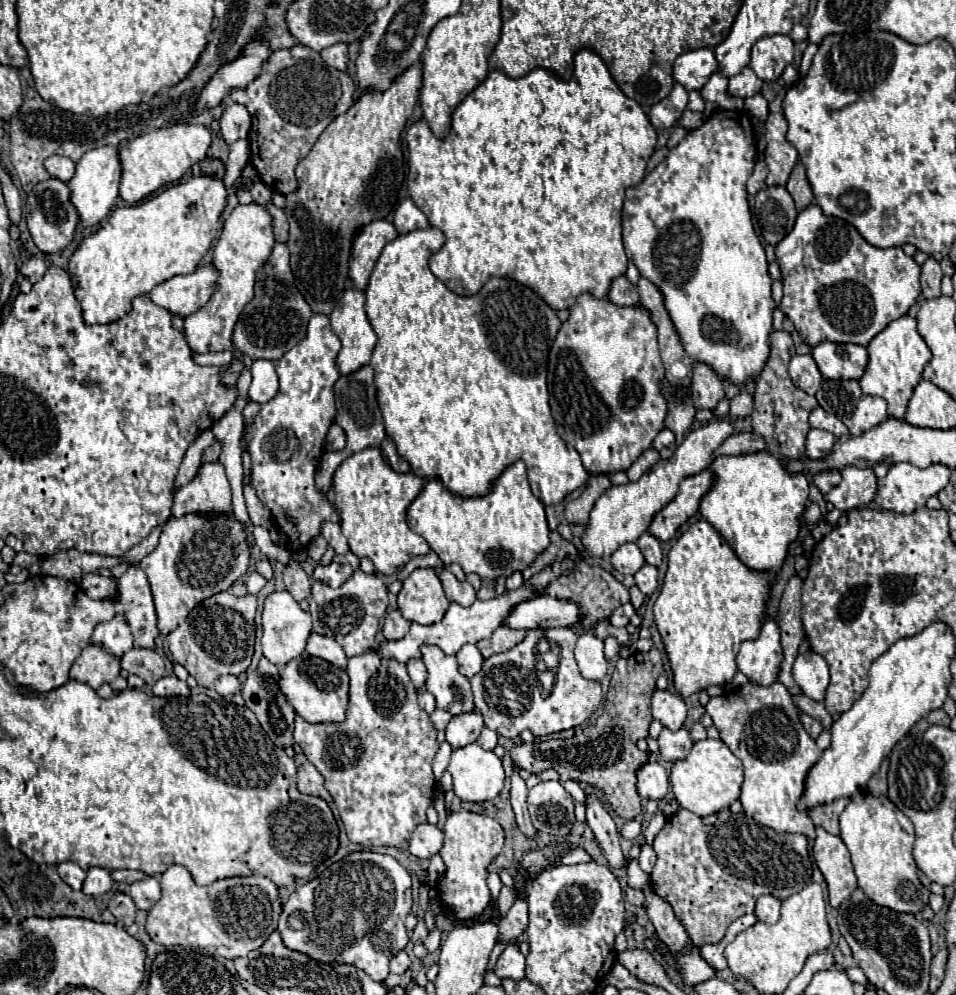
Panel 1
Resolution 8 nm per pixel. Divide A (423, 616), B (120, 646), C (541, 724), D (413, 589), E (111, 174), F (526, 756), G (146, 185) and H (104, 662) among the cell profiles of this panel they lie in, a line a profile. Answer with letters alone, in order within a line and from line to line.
A D
B
C
E
F
G
H

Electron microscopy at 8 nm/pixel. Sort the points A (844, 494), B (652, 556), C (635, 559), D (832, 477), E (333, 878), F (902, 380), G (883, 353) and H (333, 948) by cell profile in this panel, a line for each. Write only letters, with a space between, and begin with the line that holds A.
A
B
C
D
E H
F G

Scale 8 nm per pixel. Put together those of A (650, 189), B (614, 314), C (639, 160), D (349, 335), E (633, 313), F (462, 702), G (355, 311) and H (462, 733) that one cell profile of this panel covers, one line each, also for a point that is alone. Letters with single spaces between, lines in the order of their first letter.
A
B E
C
D G
F
H

